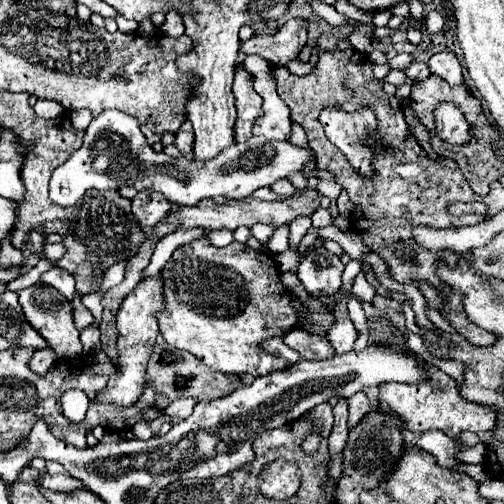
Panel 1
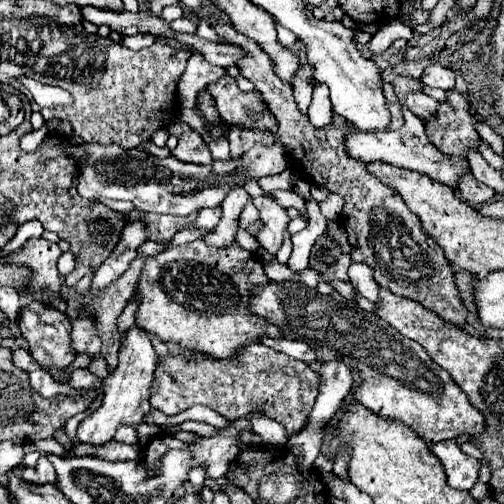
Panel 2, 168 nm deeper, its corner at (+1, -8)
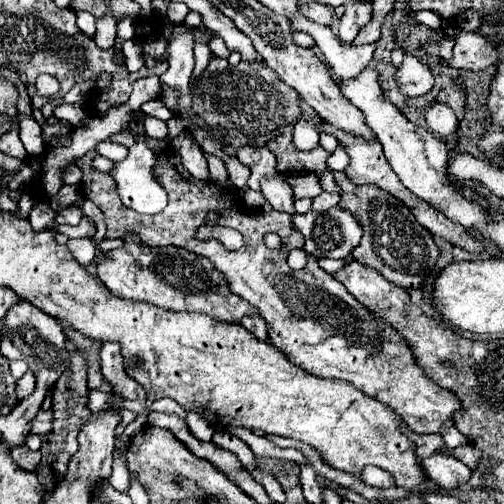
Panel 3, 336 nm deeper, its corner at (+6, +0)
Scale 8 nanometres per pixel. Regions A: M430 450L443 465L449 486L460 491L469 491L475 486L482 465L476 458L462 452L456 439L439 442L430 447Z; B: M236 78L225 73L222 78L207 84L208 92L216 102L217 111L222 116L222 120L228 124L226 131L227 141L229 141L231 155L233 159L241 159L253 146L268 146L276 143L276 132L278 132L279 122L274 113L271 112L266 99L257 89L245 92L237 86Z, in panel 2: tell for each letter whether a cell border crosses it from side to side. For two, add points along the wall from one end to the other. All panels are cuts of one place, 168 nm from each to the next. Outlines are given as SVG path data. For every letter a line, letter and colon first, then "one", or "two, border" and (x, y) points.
A: one
B: two, border (228, 127), (238, 125), (247, 128), (258, 128), (275, 135)

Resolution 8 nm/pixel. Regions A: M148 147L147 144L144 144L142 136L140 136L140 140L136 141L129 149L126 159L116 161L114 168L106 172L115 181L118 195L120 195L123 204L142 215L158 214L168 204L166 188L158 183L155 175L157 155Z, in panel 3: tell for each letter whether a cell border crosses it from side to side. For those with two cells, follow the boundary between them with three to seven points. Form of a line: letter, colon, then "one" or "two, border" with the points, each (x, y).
A: one

